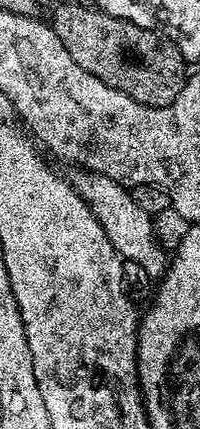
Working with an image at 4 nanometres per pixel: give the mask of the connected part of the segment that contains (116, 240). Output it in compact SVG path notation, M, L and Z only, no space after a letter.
M77 168L72 173L73 191L83 199L87 208L91 208L95 220L103 224L103 232L107 232L107 240L111 240L111 244L122 259L139 264L139 268L147 272L149 279L160 279L167 269L167 251L157 238L154 215L143 212L143 208L139 208L139 204L131 200L130 187L120 186L115 180L90 170Z

